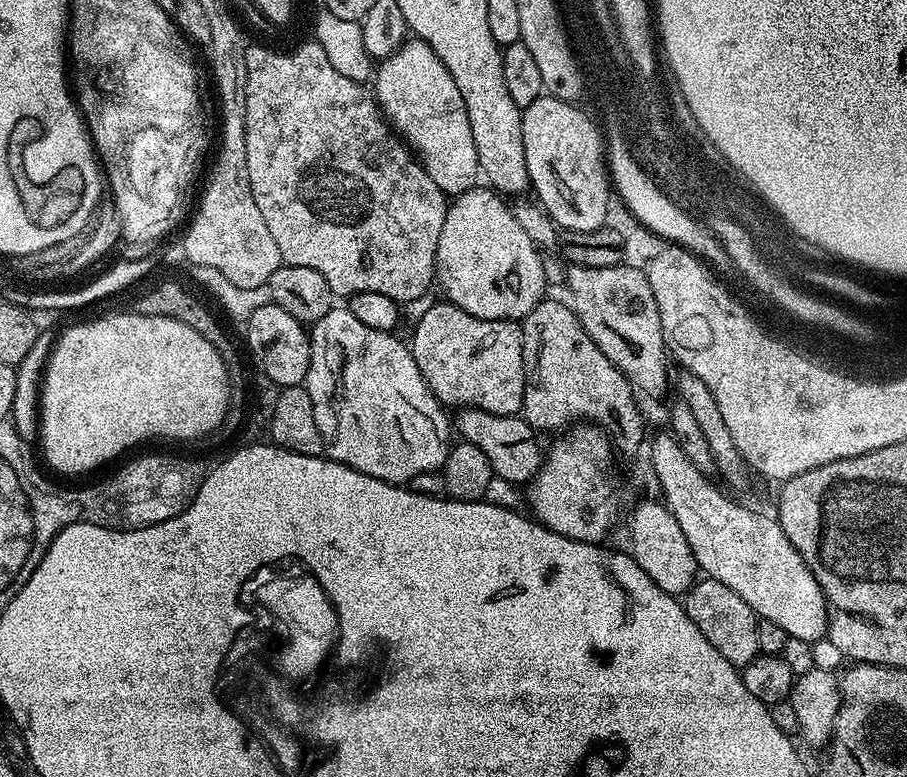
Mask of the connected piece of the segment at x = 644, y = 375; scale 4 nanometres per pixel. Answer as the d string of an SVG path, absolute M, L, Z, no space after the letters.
M625 263L601 268L573 264L567 271L566 288L572 291L570 307L582 322L586 334L590 334L594 346L622 370L641 397L664 396L668 388L670 392L670 348L664 343L658 302L654 302L648 272Z

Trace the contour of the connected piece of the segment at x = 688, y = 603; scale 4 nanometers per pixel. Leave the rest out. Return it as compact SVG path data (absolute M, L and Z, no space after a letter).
M707 576L699 579L692 585L691 590L685 593L682 603L698 630L709 639L718 654L722 654L732 665L743 668L754 657L761 655L758 646L760 624L756 611L746 605L744 598L722 582Z

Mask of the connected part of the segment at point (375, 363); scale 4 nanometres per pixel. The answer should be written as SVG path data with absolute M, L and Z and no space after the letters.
M344 306L333 307L332 311L326 314L326 318L322 318L317 324L311 325L310 339L312 353L310 354L310 370L308 371L306 387L310 394L310 402L314 402L314 422L318 422L318 430L324 439L324 451L327 459L336 460L339 464L358 470L370 478L378 478L401 486L407 485L418 474L443 469L448 457L448 450L454 443L454 428L450 423L450 416L447 416L449 413L446 411L445 405L441 404L438 397L428 389L428 384L422 378L422 374L414 362L411 347L405 341L403 344L392 332L370 330L370 326L358 322L358 318L354 318L354 314L350 314L347 307Z

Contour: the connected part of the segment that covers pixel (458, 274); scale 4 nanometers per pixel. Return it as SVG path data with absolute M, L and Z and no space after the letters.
M477 186L469 192L461 192L449 203L446 222L442 222L442 234L438 238L435 279L438 288L440 284L444 291L443 299L449 304L457 304L462 310L466 310L466 314L483 320L520 322L546 296L542 252L534 242L530 242L530 238L526 238L526 230L518 226L518 218L514 218L511 207L503 202L505 203L491 187Z

